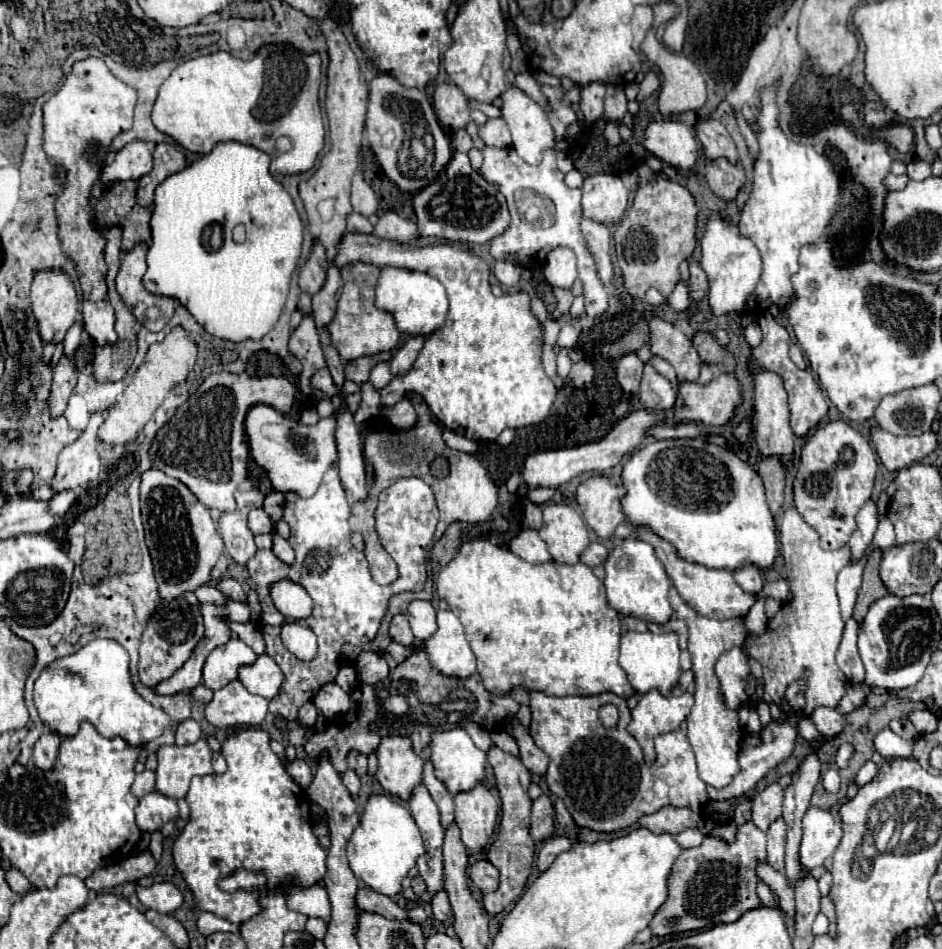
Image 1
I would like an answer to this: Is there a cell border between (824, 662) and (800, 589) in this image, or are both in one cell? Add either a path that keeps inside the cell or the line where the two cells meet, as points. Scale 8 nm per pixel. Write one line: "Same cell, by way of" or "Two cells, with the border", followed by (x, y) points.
Same cell, by way of (815, 615)

